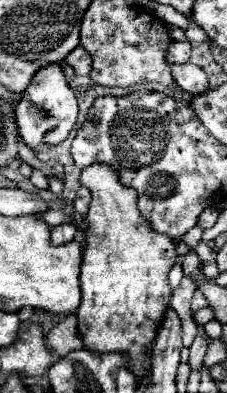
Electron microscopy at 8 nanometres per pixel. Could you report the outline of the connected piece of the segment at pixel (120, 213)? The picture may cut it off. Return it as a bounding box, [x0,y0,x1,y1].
[77,163,175,377]

